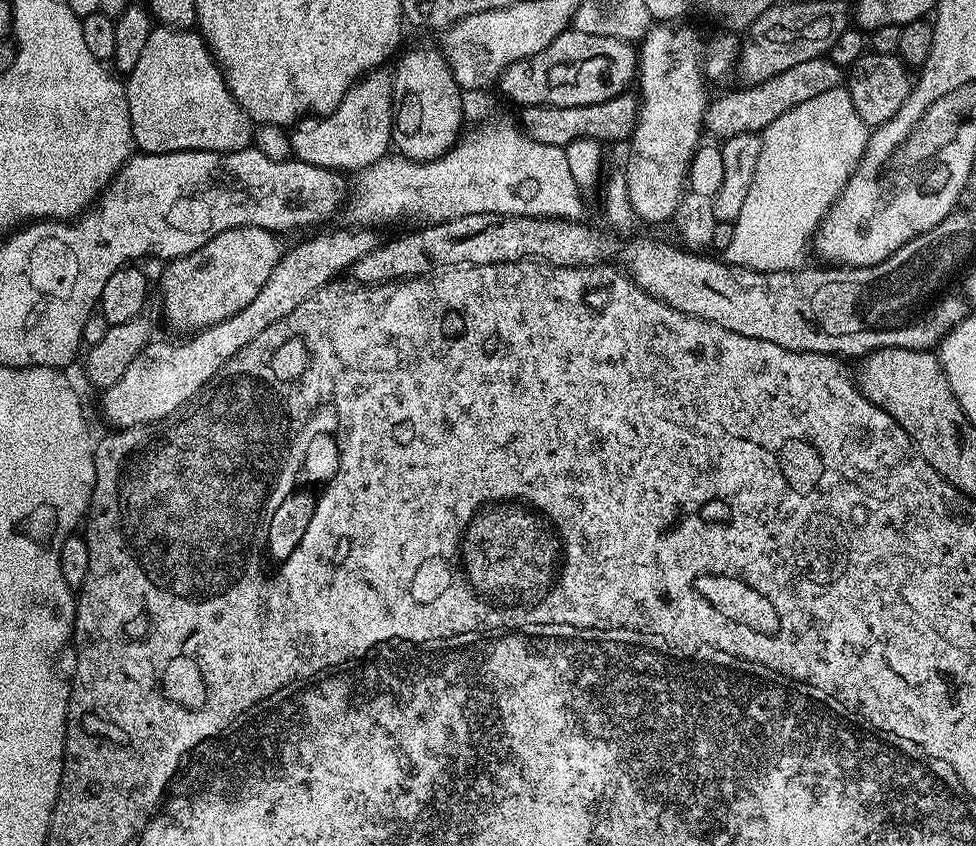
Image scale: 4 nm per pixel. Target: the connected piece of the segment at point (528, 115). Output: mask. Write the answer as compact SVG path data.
M625 90L612 100L598 102L590 106L550 106L549 104L534 104L523 109L520 120L524 123L523 131L531 140L537 140L540 144L549 144L563 148L574 138L589 136L601 142L607 140L624 140L631 137L636 129L636 114L638 100L631 91Z

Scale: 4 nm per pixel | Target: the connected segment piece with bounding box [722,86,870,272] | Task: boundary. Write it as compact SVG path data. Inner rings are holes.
M844 86L834 90L826 90L826 94L818 94L818 98L810 98L810 102L798 102L798 106L794 106L790 110L786 110L786 114L774 118L774 122L770 122L770 126L765 128L762 133L762 154L758 156L754 182L750 184L750 194L746 194L746 202L738 214L738 218L734 221L732 241L722 249L723 259L729 264L737 264L740 268L749 268L755 272L791 272L797 268L805 267L807 260L804 259L808 256L808 243L811 240L813 243L814 237L817 235L818 229L828 215L829 210L840 200L849 180L853 176L853 172L860 164L862 157L864 157L869 135L868 125L864 124L862 118L858 116L858 110L854 108L854 102L850 98L847 87Z

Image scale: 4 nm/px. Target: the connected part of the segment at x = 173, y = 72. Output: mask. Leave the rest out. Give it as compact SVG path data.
M153 27L134 70L127 73L130 126L140 152L237 152L253 143L253 121L232 96L207 41L192 28Z

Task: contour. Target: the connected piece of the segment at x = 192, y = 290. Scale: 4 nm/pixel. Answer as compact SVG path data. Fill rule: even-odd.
M251 224L222 230L222 234L210 238L206 246L167 261L164 288L168 291L168 297L164 300L164 306L169 318L180 328L199 330L250 306L286 251L280 240L277 233Z

